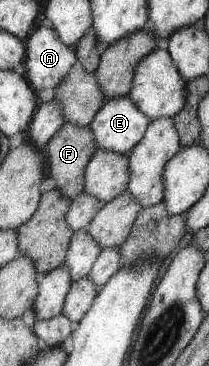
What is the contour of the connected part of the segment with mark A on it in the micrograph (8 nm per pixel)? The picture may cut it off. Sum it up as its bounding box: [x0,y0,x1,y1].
[23,26,79,92]

